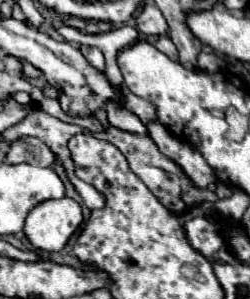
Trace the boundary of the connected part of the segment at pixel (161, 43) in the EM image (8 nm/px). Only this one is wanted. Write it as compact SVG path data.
M159 36L159 40L155 42L155 46L157 46L157 50L161 50L163 54L167 54L171 60L177 60L177 48L175 48L175 44L171 42L169 36Z

